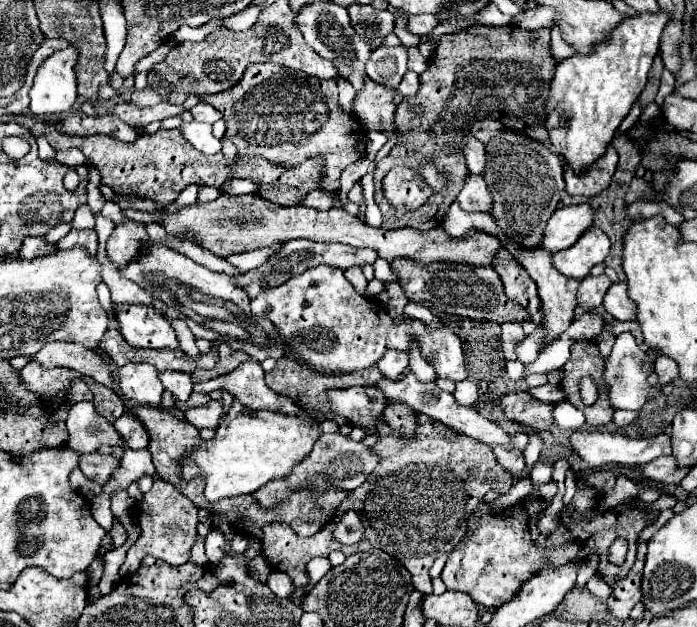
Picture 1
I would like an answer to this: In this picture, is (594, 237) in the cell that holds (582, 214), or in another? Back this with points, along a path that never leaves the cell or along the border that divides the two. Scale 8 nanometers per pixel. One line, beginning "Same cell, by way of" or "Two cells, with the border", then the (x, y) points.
Two cells, with the border (552, 255), (555, 252), (560, 252), (561, 250), (570, 248), (585, 233), (585, 230), (588, 230), (593, 225)

